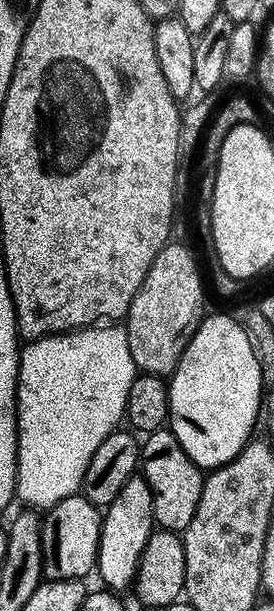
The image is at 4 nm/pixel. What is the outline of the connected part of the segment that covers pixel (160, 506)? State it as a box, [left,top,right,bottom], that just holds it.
[139,429,205,533]

